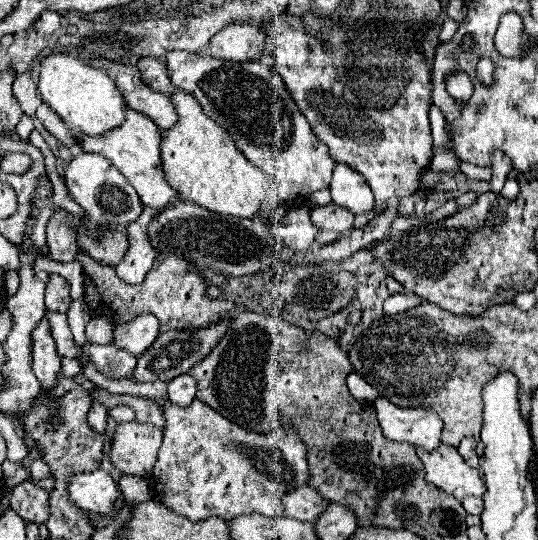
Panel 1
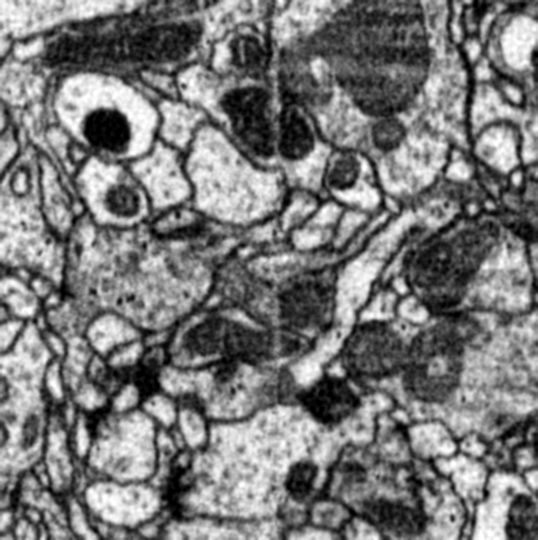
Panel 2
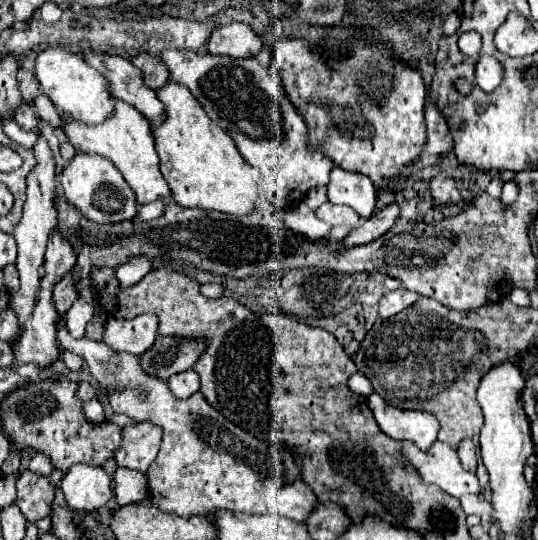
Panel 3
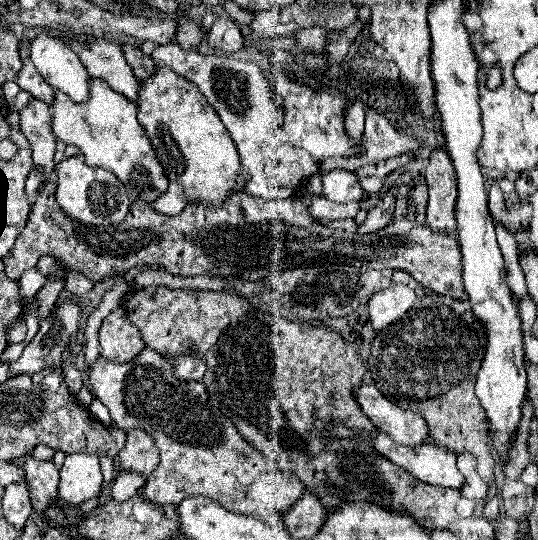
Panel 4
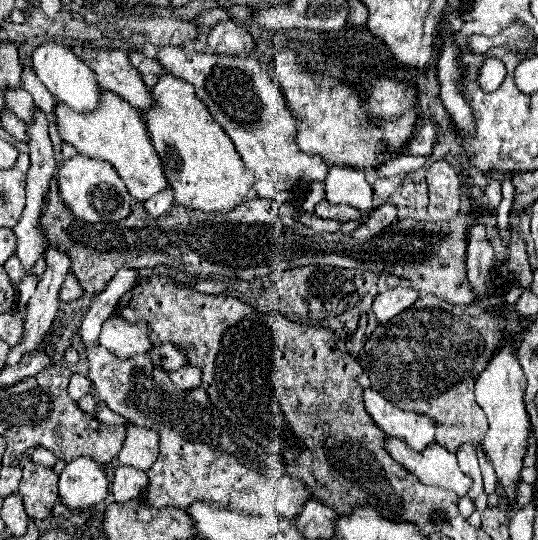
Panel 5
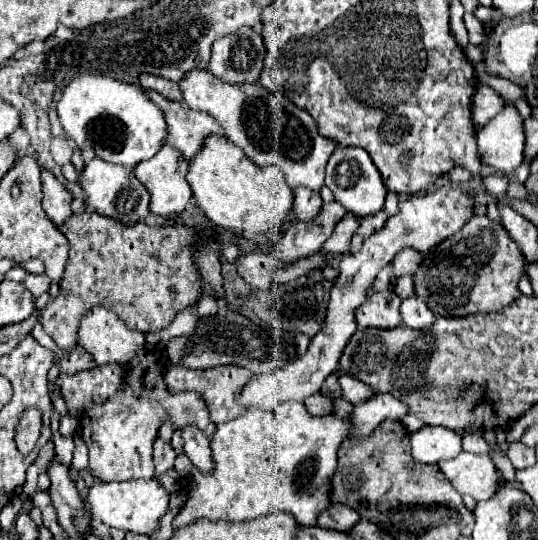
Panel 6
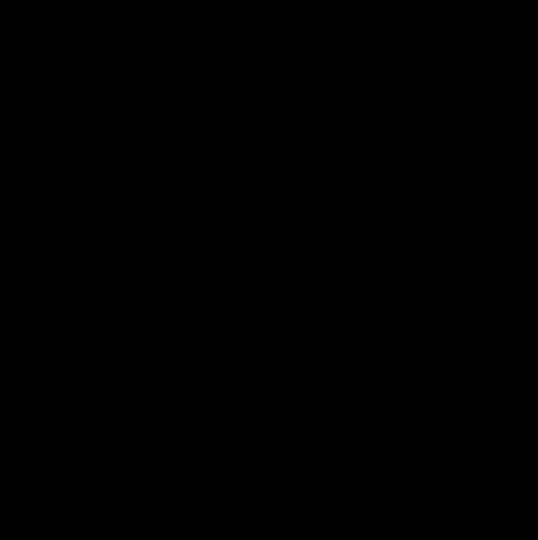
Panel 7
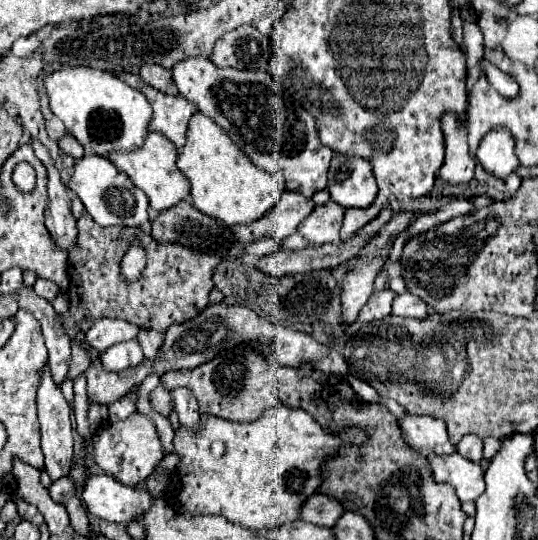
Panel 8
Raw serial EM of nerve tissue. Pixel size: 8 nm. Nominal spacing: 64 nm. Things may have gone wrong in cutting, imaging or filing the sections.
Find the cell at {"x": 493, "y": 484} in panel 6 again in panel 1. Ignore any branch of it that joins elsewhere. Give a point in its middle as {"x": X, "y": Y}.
{"x": 445, "y": 469}

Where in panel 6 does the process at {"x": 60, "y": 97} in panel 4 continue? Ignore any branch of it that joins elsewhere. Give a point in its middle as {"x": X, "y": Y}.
{"x": 164, "y": 176}

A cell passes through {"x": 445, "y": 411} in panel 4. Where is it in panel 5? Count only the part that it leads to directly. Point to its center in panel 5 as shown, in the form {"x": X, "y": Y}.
{"x": 408, "y": 362}

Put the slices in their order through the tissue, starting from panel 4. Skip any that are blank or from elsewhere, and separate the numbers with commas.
4, 5, 3, 1, 8, 2, 6

